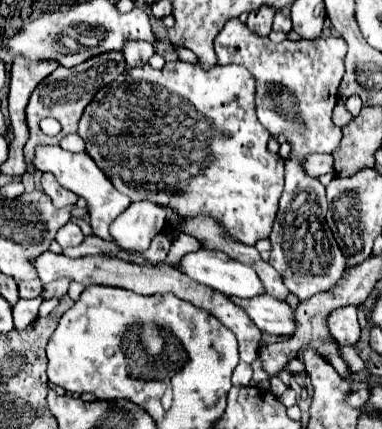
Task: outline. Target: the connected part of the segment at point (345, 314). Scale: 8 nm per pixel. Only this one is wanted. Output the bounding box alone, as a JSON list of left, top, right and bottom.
[327,307,361,345]

